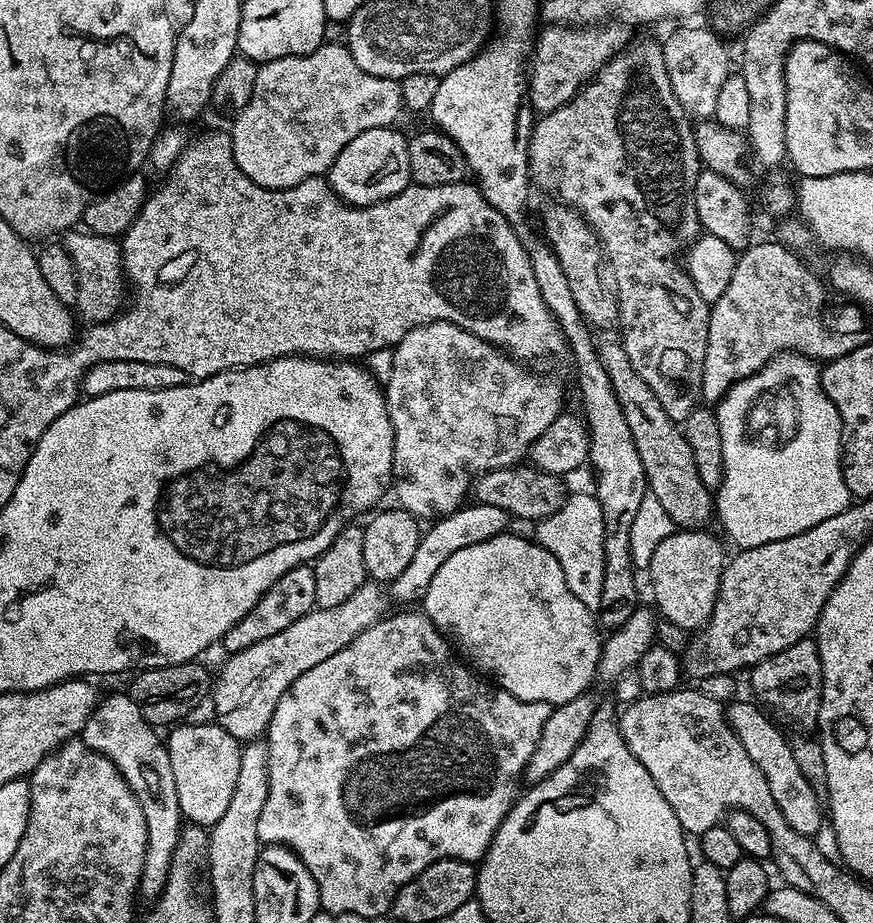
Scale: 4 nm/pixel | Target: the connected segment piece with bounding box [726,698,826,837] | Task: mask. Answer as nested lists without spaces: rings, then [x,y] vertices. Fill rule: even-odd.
[[[743,698],[731,701],[726,708],[728,722],[736,731],[742,746],[746,746],[746,754],[750,754],[750,762],[754,762],[758,770],[762,770],[766,783],[770,785],[770,794],[774,794],[774,802],[778,802],[778,810],[782,810],[786,822],[790,822],[790,826],[798,830],[798,834],[815,837],[816,831],[826,824],[826,812],[822,807],[822,801],[818,798],[818,794],[814,794],[814,786],[806,782],[806,774],[802,774],[798,762],[794,762],[789,737],[784,737],[776,729],[777,721],[759,703],[751,703],[747,704]]]

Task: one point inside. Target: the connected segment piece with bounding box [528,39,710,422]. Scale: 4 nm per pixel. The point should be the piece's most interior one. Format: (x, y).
(621, 153)

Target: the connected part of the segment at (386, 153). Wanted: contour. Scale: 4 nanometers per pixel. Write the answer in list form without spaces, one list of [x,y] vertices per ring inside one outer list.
[[[395,127],[366,130],[366,134],[358,134],[358,138],[346,145],[338,158],[334,158],[326,179],[345,204],[351,204],[353,208],[365,208],[398,195],[412,183],[408,141],[405,133],[396,131]]]

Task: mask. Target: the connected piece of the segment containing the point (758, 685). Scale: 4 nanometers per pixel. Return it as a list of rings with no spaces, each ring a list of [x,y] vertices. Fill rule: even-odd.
[[[805,638],[794,642],[794,646],[786,646],[786,650],[778,650],[778,654],[766,658],[760,664],[753,664],[750,675],[752,675],[752,688],[756,691],[755,699],[765,709],[771,710],[781,721],[789,720],[796,728],[815,729],[817,727],[822,698],[822,662],[816,649],[815,639]]]

